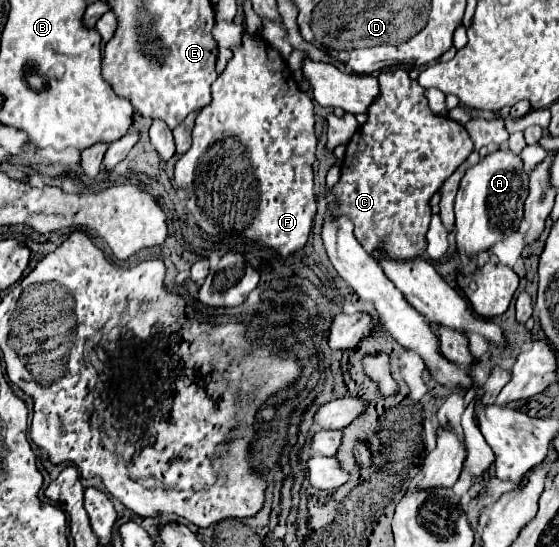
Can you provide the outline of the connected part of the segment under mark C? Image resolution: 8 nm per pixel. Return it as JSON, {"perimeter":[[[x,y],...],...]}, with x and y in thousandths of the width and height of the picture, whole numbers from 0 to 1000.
{"perimeter":[[[707,124],[707,128],[689,128],[674,139],[678,146],[678,176],[667,183],[664,197],[657,201],[657,219],[653,227],[642,234],[642,241],[635,241],[635,249],[624,256],[621,263],[621,278],[617,278],[617,289],[614,289],[614,300],[610,300],[610,325],[606,333],[592,344],[596,358],[599,358],[599,380],[592,380],[592,395],[621,395],[631,413],[635,413],[635,435],[642,439],[642,446],[649,450],[649,457],[657,457],[657,464],[667,468],[671,453],[678,446],[689,446],[685,450],[685,461],[692,461],[692,468],[699,468],[699,475],[739,475],[739,472],[750,472],[760,464],[760,453],[764,453],[764,439],[760,439],[760,428],[767,420],[767,406],[771,406],[771,377],[767,377],[767,366],[771,358],[789,344],[789,336],[821,307],[821,300],[828,300],[835,293],[835,285],[846,278],[846,260],[832,238],[832,230],[825,230],[821,223],[807,219],[803,212],[792,212],[792,208],[775,208],[771,197],[764,194],[764,179],[760,179],[760,161],[750,157],[746,146],[735,146],[732,143],[732,132],[721,128],[721,124]]]}

